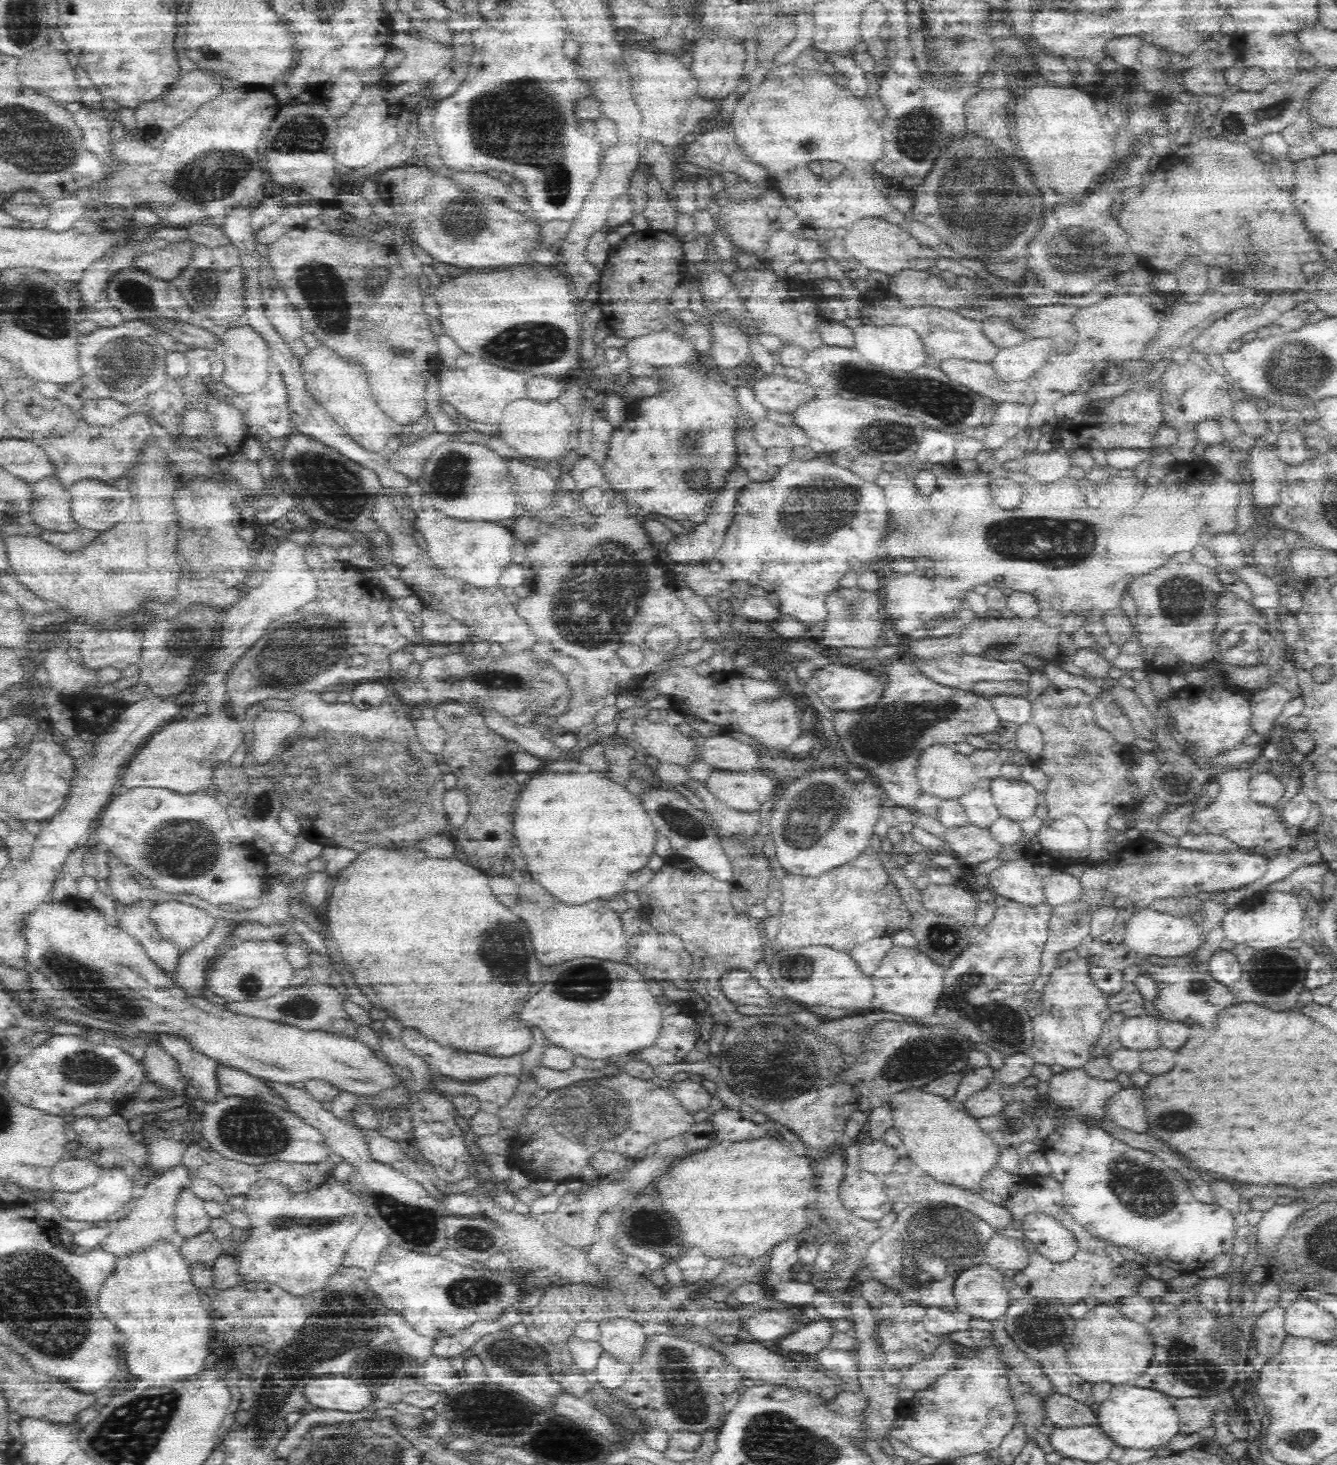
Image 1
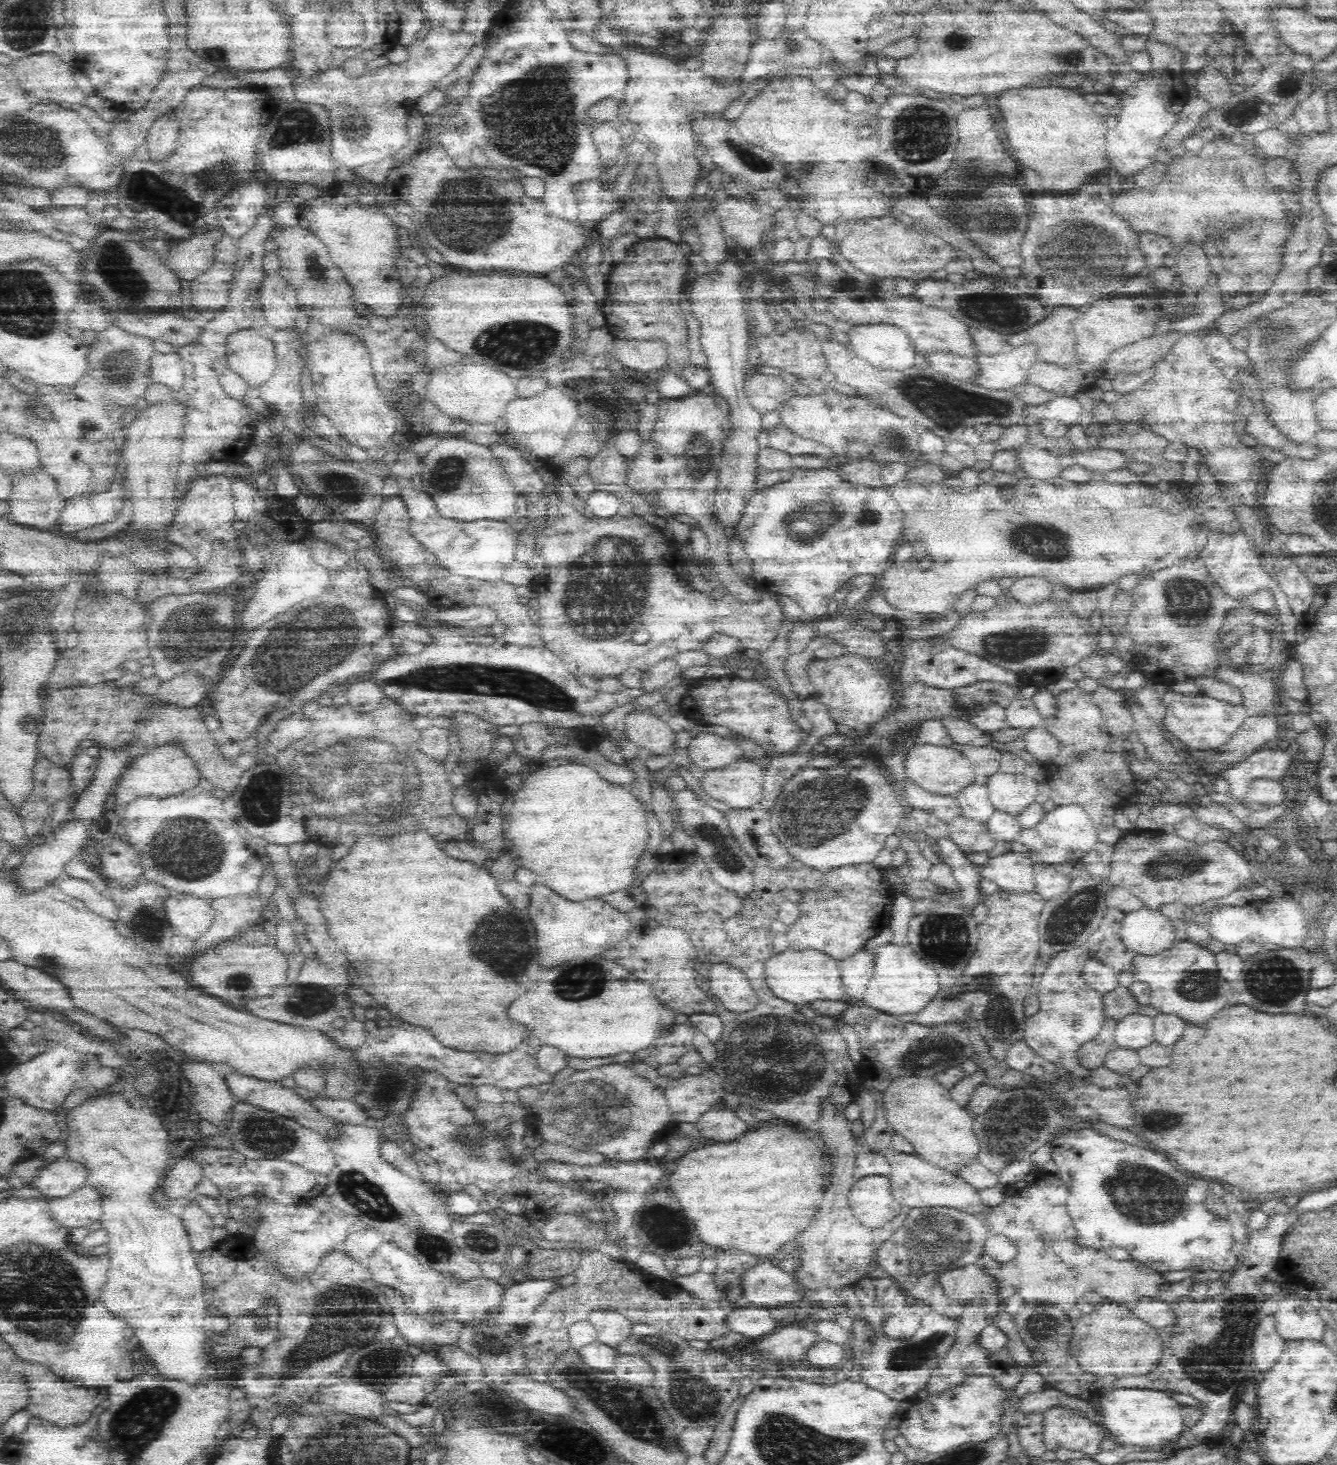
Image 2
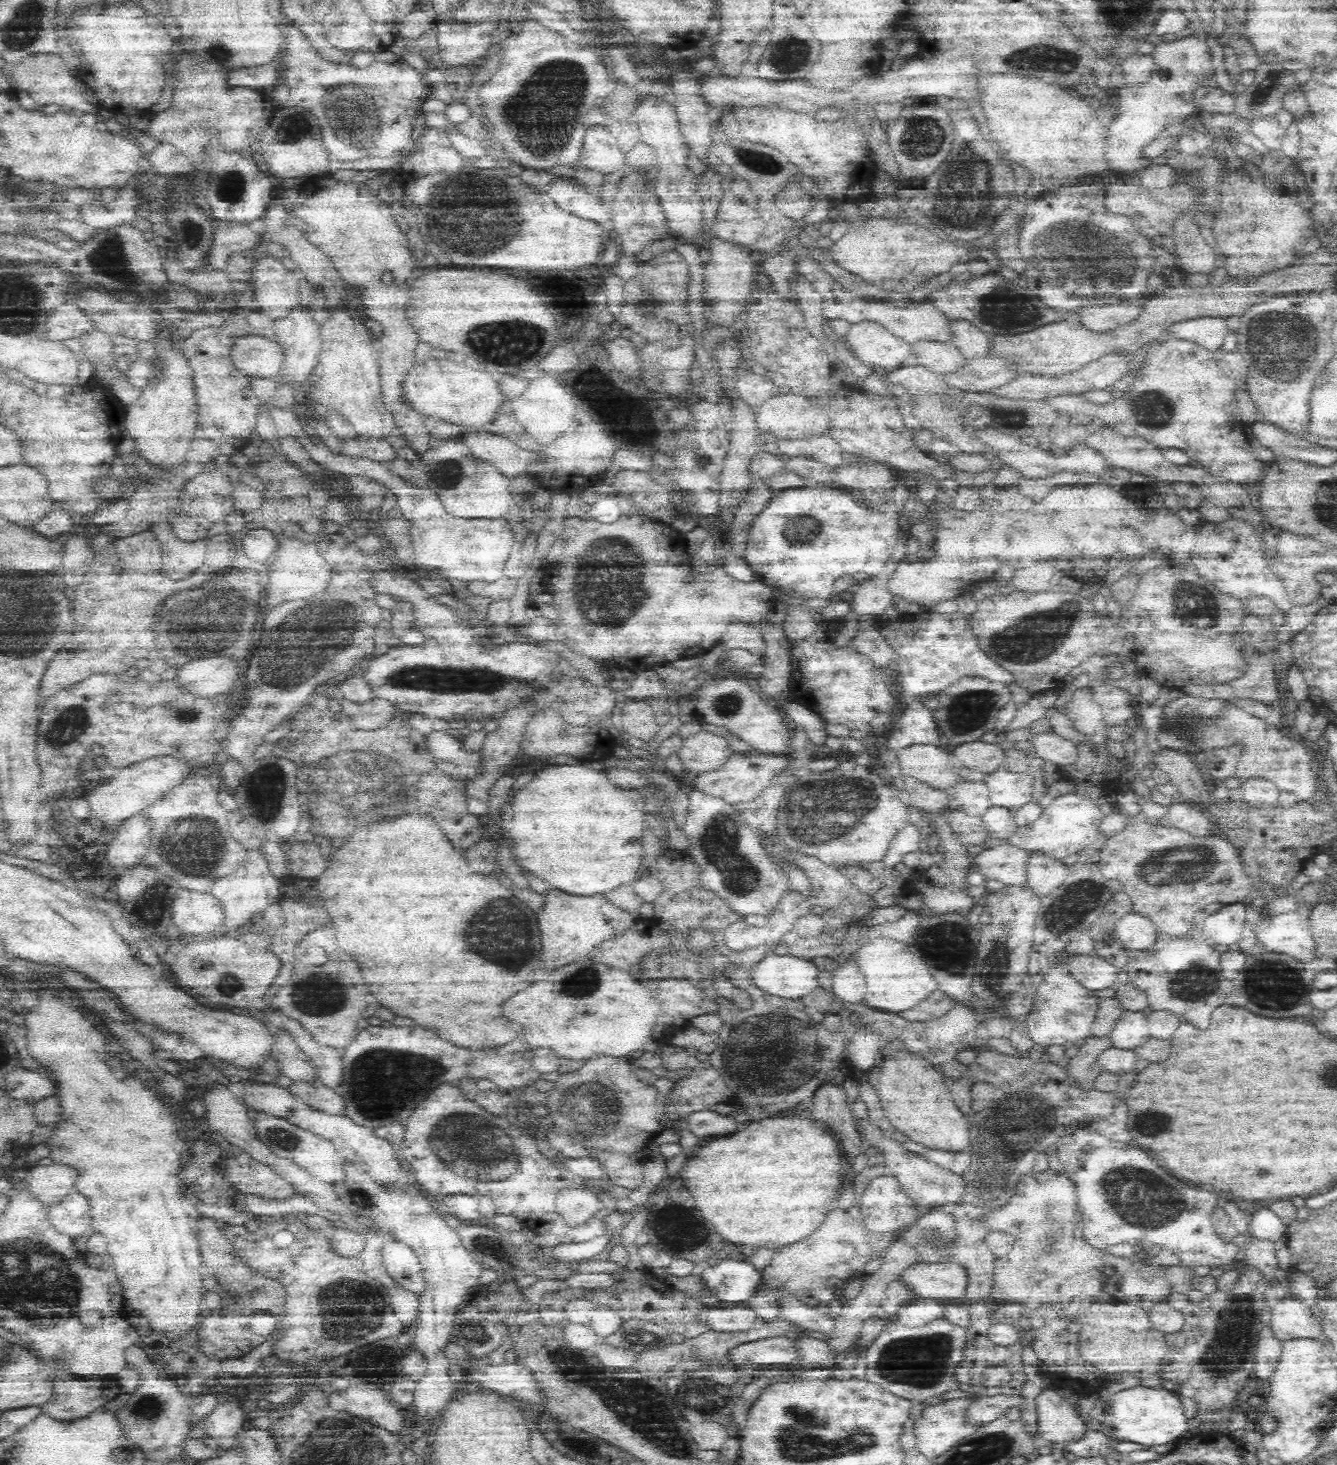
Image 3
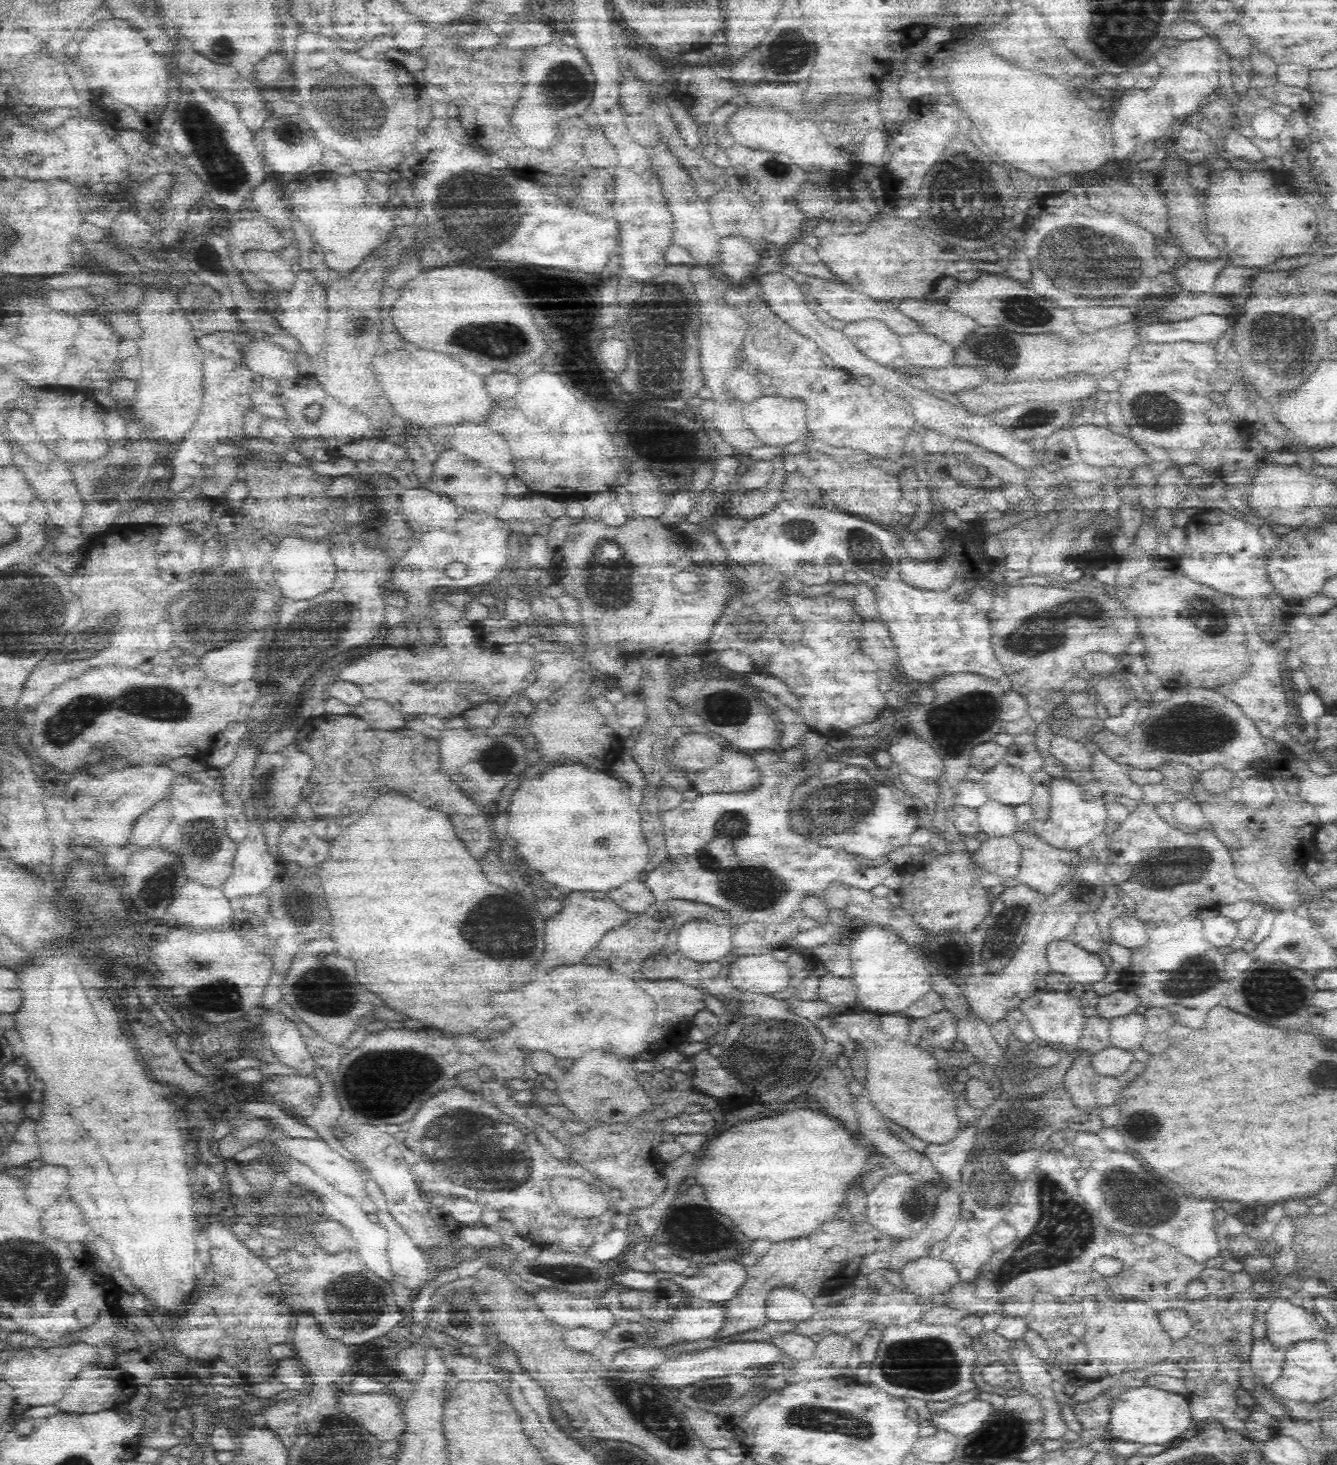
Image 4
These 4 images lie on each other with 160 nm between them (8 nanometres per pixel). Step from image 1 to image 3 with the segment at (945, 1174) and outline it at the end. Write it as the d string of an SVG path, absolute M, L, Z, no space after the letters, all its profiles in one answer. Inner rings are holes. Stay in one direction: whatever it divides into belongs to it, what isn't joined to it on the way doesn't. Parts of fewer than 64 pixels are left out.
M896 1050L879 1062L873 1079L886 1118L910 1141L948 1151L964 1151L968 1146L970 1120L955 1106L946 1078L926 1058L908 1050Z

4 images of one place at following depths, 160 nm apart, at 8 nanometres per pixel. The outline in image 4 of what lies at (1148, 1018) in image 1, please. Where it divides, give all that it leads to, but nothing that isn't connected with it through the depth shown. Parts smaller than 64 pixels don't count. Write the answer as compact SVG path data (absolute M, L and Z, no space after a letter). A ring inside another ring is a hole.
M1140 1011L1113 1018L1109 1024L1110 1047L1134 1052L1148 1034L1145 1016Z

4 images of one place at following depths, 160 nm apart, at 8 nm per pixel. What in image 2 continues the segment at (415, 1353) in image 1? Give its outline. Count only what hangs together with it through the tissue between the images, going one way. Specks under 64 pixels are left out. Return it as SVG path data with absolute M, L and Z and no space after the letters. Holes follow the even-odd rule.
M382 1286L388 1304L392 1307L394 1318L398 1322L398 1330L402 1334L404 1342L414 1346L423 1346L427 1350L434 1350L442 1345L456 1345L463 1325L454 1320L447 1320L444 1325L436 1327L430 1325L427 1320L418 1317L414 1310L410 1309L402 1297L402 1293L390 1286Z

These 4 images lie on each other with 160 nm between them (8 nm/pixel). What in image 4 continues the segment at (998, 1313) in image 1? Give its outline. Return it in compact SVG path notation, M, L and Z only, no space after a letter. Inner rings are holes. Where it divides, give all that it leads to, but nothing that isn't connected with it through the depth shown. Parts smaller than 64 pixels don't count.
M928 1256L906 1263L898 1272L902 1276L902 1292L916 1297L944 1294L959 1281L951 1262Z

